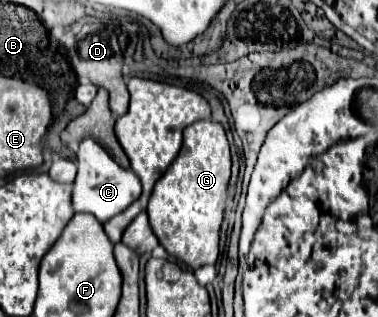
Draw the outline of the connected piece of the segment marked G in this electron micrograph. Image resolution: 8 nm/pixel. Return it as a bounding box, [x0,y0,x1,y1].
[149,121,231,269]

